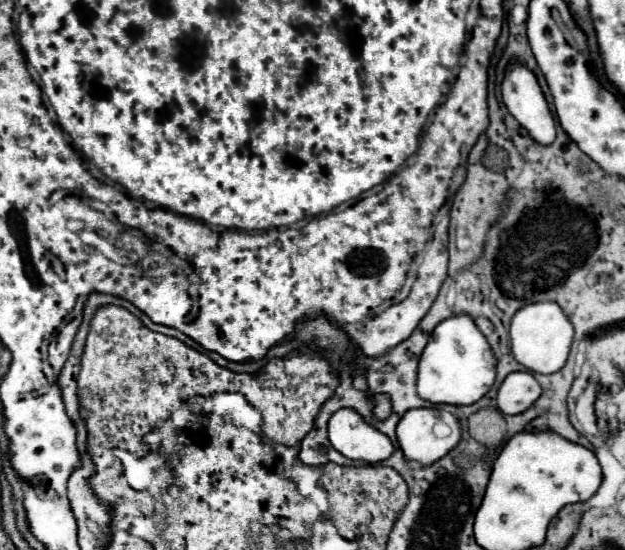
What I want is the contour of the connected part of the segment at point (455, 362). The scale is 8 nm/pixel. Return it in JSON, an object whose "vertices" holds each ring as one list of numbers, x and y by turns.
{"vertices":[[453,315,441,321,431,337,423,355,419,359,419,397,429,403,449,403,449,405,471,405,477,403,495,381,497,359,477,325,469,315]]}

